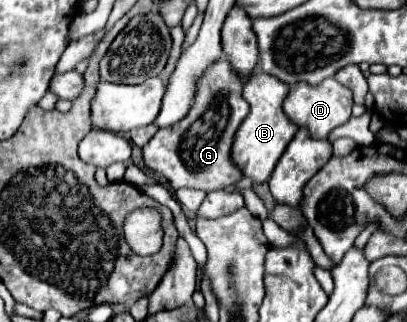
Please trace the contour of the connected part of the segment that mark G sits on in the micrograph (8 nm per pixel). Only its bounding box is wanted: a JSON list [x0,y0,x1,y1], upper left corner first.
[142,59,250,193]

